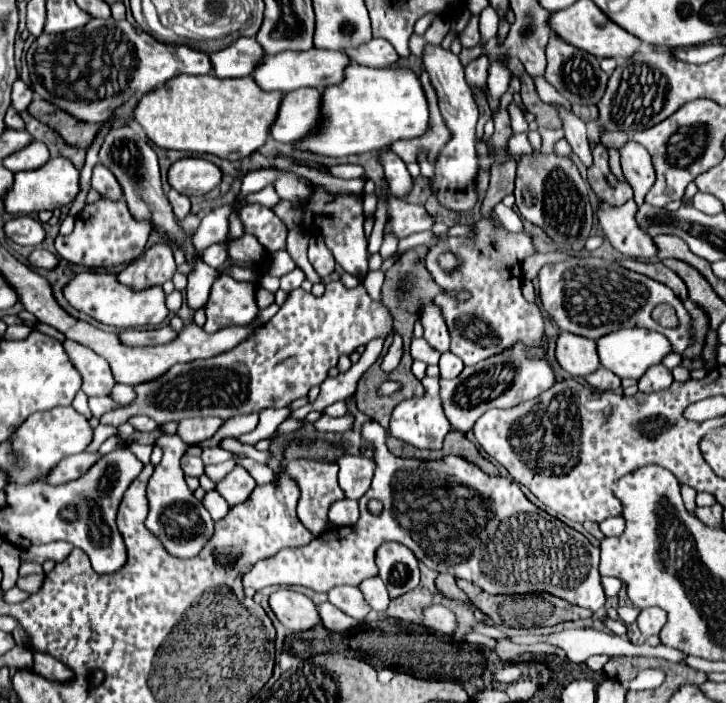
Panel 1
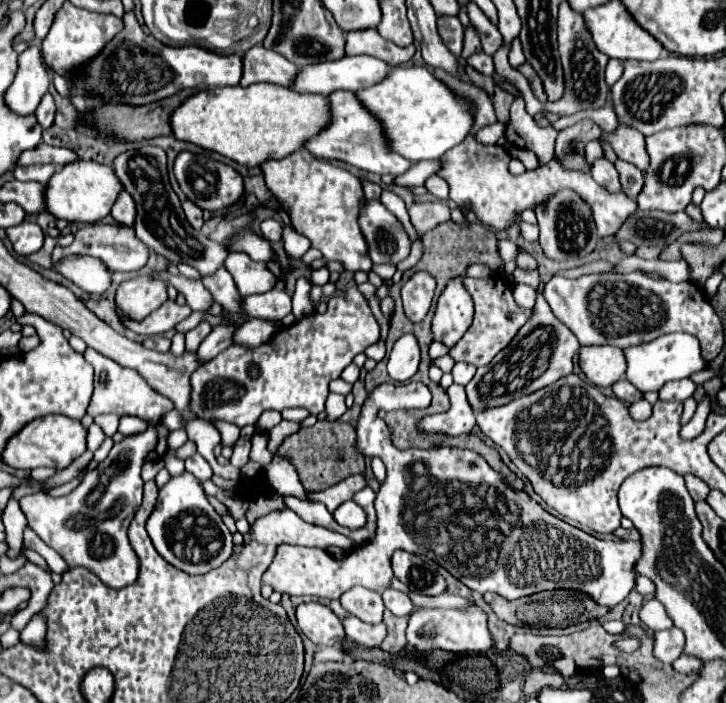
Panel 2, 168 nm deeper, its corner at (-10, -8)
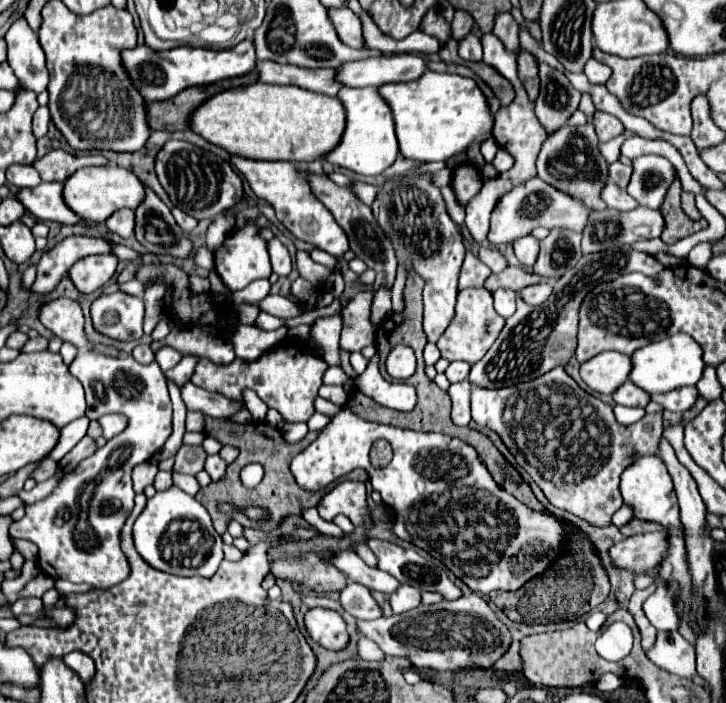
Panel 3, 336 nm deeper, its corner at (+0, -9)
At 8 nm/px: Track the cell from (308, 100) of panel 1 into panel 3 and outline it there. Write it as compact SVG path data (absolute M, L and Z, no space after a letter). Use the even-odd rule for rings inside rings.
M342 88L338 92L338 100L346 110L346 128L340 142L324 156L324 160L362 176L382 174L398 156L394 120L388 104L380 98L376 88Z

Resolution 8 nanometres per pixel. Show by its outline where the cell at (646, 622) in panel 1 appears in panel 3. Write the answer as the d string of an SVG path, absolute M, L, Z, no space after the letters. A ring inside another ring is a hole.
M678 630L674 632L658 632L656 642L650 650L646 650L646 656L662 670L690 678L696 676L696 654L694 648L682 638Z

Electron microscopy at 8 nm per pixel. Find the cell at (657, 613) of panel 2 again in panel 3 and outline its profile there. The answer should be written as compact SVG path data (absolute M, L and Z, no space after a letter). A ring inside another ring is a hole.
M658 584L656 590L648 596L644 602L644 614L650 620L650 624L658 630L674 630L678 628L678 616L672 598L668 596L668 590L664 584Z

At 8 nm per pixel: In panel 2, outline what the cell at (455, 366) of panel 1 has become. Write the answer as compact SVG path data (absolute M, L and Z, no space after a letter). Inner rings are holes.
M456 363L452 369L454 383L458 383L458 385L466 385L474 377L474 373L476 373L476 367L470 363Z

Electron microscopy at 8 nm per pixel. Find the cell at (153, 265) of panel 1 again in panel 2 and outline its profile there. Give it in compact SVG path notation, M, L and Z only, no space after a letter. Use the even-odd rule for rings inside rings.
M150 275L132 277L118 287L116 309L134 321L142 321L168 299L166 283Z

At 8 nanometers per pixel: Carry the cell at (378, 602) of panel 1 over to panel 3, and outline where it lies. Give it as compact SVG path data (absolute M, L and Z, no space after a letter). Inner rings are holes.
M402 584L396 592L390 594L390 606L392 606L394 614L408 612L408 610L416 608L418 604L420 604L420 590L416 590L408 584Z

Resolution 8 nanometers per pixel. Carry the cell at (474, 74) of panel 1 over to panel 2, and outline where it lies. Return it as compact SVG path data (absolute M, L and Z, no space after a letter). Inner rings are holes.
M482 51L470 55L470 59L466 59L466 63L472 65L476 71L480 71L480 73L484 73L484 75L492 75L492 73L494 73L492 57L486 55L486 53L482 53Z

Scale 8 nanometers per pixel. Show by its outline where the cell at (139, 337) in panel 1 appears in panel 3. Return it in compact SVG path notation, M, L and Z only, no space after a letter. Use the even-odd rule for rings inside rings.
M138 344L134 350L132 350L132 356L140 362L140 364L148 364L154 360L154 352L148 344Z

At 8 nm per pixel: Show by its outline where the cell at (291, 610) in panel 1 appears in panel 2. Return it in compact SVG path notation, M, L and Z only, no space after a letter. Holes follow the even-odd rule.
M302 603L296 609L300 631L316 645L334 645L346 637L342 621L334 611L320 603Z

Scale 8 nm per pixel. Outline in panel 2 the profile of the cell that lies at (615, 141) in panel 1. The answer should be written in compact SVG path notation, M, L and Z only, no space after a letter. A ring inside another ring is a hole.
M612 107L592 109L592 111L578 111L578 113L570 115L570 117L560 117L560 119L554 123L554 127L560 131L560 129L564 129L564 127L568 127L568 125L574 125L574 123L578 123L578 121L582 121L582 119L594 121L596 125L600 125L602 131L614 131L614 129L618 127L618 117L616 117L616 113L614 113Z

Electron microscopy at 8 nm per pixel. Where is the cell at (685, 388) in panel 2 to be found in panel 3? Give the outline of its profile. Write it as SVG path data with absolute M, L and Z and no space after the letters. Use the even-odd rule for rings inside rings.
M686 386L680 390L670 390L666 394L654 394L652 400L658 402L664 410L672 412L686 412L698 398L698 390L694 386Z

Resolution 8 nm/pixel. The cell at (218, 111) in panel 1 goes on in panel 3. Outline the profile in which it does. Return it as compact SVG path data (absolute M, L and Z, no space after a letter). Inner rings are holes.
M254 82L214 94L190 114L188 124L192 132L232 156L302 162L322 158L336 146L344 132L344 108L338 98L320 92Z

